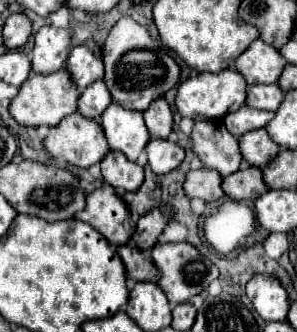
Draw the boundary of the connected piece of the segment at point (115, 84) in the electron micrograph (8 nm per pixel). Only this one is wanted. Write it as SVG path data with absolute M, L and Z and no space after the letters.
M121 18L109 32L105 44L103 44L103 62L105 62L105 84L111 92L113 102L123 106L125 110L147 110L147 106L161 98L167 90L171 90L179 80L179 66L177 62L167 54L165 48L161 48L147 30L143 30L137 22L131 22L131 18Z

